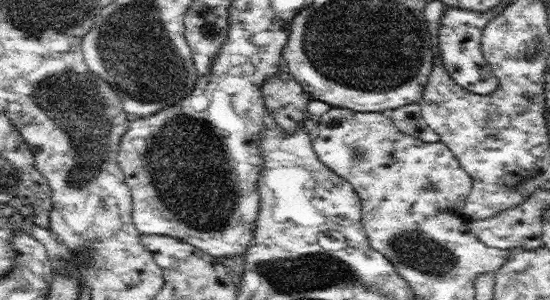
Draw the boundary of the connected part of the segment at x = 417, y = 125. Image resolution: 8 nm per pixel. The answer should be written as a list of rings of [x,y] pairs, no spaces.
[[[409,104],[409,106],[401,106],[395,110],[387,112],[389,120],[395,124],[395,128],[399,132],[403,132],[405,136],[411,138],[421,138],[423,142],[439,142],[439,134],[435,134],[427,122],[423,120],[421,114],[421,106],[419,104]]]

